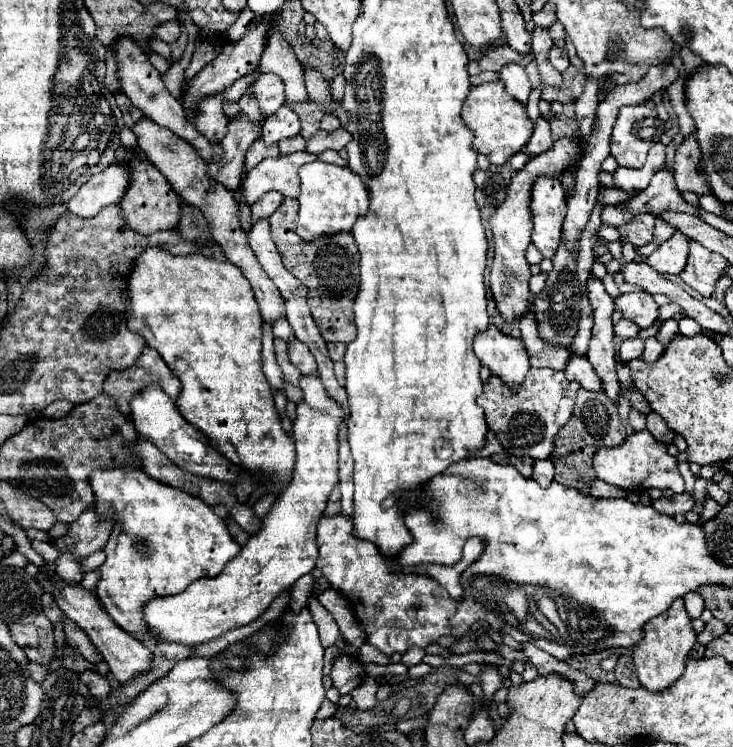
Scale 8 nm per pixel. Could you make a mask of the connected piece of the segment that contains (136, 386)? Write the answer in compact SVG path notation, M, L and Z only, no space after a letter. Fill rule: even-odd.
M145 347L141 357L133 363L133 367L121 371L121 373L111 373L105 383L103 383L103 393L111 395L119 407L119 413L129 417L129 403L133 395L137 395L141 389L145 389L151 383L159 383L159 387L175 401L181 383L179 379L171 373L171 369L165 365L159 353L153 349Z

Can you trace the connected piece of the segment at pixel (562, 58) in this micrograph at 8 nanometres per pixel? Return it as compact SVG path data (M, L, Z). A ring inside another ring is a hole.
M553 47L553 49L551 49L549 61L551 61L551 65L553 65L557 71L565 71L565 69L571 65L567 51L561 49L561 47Z

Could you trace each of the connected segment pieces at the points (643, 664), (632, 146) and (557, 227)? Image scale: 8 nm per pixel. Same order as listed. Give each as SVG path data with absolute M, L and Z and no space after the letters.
M677 599L663 615L651 619L647 627L643 627L643 641L633 649L633 663L641 687L651 693L669 689L679 679L679 675L683 675L685 663L689 659L695 641L697 633L691 627L691 619L687 617L683 599Z
M629 105L619 111L611 135L611 155L619 167L639 169L645 163L647 151L659 141L665 125L657 111L647 105Z
M537 177L531 187L531 217L533 233L531 241L543 253L545 259L553 259L561 241L565 193L557 177Z

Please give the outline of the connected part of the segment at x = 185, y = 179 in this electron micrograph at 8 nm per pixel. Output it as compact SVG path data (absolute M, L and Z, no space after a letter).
M143 117L141 121L135 123L133 133L137 135L139 149L147 155L147 159L151 163L155 163L155 167L165 175L165 179L169 179L171 187L179 193L179 197L187 205L193 205L193 207L201 209L201 213L207 219L207 225L211 229L211 235L213 235L215 243L223 249L225 259L229 263L233 263L235 267L239 267L243 277L251 283L263 319L265 321L277 321L277 319L285 317L283 299L281 299L277 287L271 283L271 279L267 279L267 273L261 269L259 261L255 259L255 255L253 255L253 251L247 243L247 233L243 233L241 227L239 227L239 219L237 219L237 209L239 207L237 207L237 201L233 199L231 191L227 191L223 185L215 183L207 173L207 163L203 159L199 159L197 151L189 143L179 139L175 133L171 133L169 129L159 127L151 119Z

